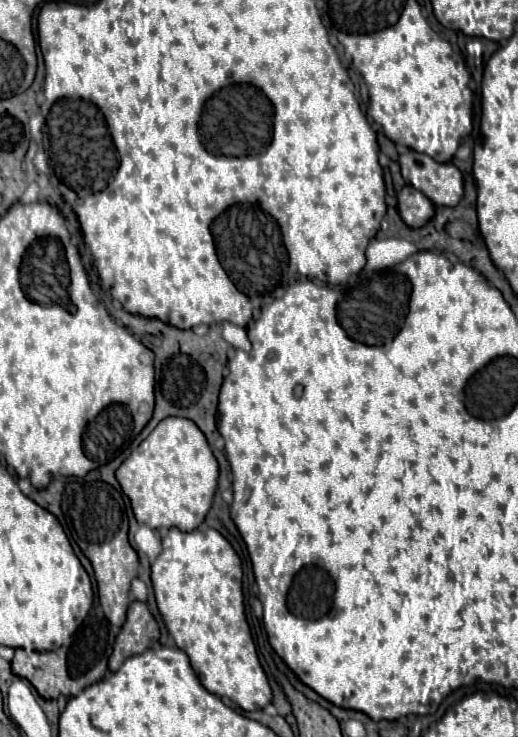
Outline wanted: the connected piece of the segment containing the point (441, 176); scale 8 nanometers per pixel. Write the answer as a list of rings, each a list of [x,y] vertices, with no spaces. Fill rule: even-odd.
[[[409,150],[399,156],[403,178],[425,192],[435,206],[457,206],[463,198],[463,174],[453,164],[439,164],[431,156]]]

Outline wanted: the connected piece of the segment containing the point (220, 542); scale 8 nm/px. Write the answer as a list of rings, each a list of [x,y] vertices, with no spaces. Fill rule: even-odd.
[[[171,528],[169,534],[163,538],[163,552],[157,556],[157,560],[151,564],[151,580],[153,580],[153,590],[155,590],[155,598],[157,598],[157,606],[159,606],[159,612],[167,624],[167,630],[169,634],[173,636],[175,644],[187,652],[189,660],[191,660],[191,666],[195,670],[195,674],[201,678],[199,682],[213,694],[221,696],[221,698],[229,698],[233,702],[237,702],[243,710],[261,710],[265,708],[269,702],[271,702],[271,686],[269,686],[269,680],[267,680],[267,674],[263,672],[261,664],[259,664],[259,658],[257,658],[257,650],[255,650],[255,644],[253,644],[253,638],[251,638],[251,630],[249,630],[249,624],[247,624],[247,618],[245,618],[245,604],[243,604],[243,568],[241,568],[241,558],[237,556],[237,552],[233,550],[233,546],[213,528],[207,528],[207,532],[203,530],[193,530],[193,532],[181,532],[177,528]]]

